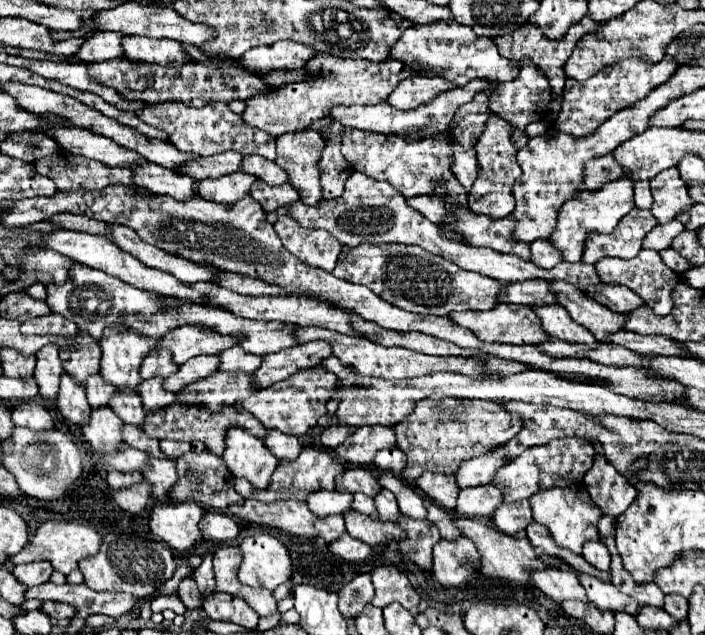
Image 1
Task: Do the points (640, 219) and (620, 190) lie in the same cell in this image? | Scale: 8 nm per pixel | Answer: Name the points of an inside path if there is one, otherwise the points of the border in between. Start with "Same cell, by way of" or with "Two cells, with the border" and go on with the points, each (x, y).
Two cells, with the border (582, 261), (588, 236), (593, 233), (609, 234), (612, 230), (616, 229), (618, 222), (635, 207)

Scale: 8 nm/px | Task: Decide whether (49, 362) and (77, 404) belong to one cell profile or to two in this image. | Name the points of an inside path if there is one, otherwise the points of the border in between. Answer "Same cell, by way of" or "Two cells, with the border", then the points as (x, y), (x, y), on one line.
Two cells, with the border (53, 405), (55, 401), (58, 399), (60, 382), (62, 376), (65, 373)

